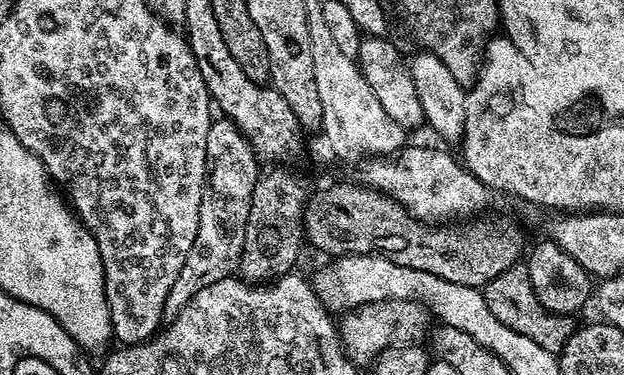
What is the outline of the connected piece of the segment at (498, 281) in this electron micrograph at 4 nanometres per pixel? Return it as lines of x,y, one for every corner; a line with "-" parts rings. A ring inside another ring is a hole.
518,263
503,271
502,275
497,275
483,287
483,292
495,317
551,353
560,354
561,346
574,331
574,322
569,322
572,320
568,316
558,315
546,309
545,304
538,299
537,292
531,285
526,264

